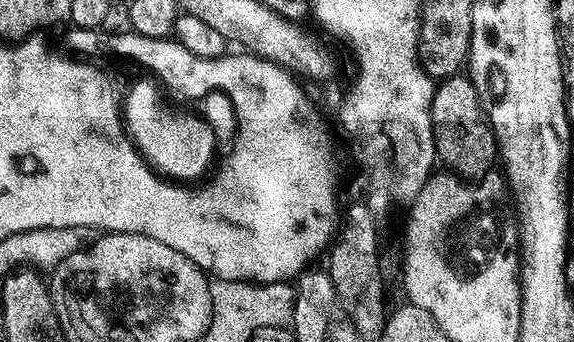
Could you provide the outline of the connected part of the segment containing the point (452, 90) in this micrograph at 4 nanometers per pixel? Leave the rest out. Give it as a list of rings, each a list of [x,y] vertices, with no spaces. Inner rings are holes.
[[[459,73],[443,79],[433,92],[431,114],[439,165],[461,180],[485,178],[498,162],[496,138],[484,116],[484,109],[480,107],[478,92],[469,78]]]

